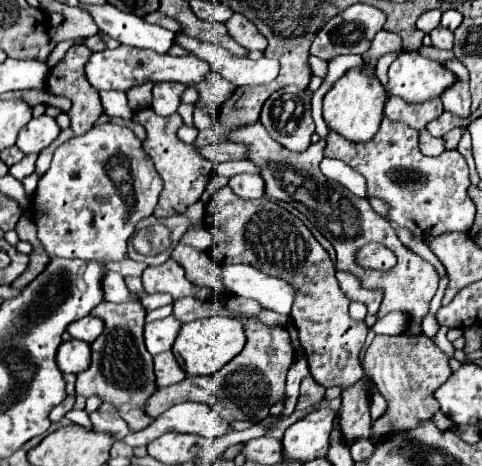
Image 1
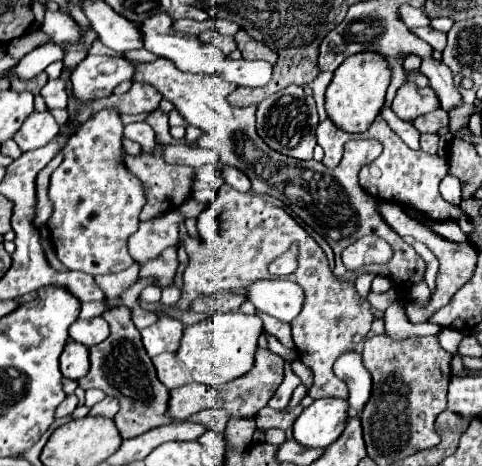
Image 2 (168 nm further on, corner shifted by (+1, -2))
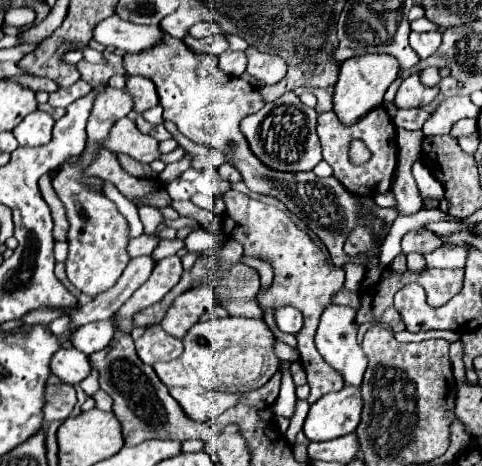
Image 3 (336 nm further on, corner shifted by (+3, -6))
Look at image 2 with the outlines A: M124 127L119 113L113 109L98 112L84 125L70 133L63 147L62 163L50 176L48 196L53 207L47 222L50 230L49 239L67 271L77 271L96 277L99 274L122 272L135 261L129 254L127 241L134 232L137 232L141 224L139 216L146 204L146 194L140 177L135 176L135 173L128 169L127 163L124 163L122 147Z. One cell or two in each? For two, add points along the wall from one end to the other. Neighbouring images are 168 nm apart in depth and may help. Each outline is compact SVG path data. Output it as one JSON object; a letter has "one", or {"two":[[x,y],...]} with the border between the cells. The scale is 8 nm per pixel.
{"A":"one"}

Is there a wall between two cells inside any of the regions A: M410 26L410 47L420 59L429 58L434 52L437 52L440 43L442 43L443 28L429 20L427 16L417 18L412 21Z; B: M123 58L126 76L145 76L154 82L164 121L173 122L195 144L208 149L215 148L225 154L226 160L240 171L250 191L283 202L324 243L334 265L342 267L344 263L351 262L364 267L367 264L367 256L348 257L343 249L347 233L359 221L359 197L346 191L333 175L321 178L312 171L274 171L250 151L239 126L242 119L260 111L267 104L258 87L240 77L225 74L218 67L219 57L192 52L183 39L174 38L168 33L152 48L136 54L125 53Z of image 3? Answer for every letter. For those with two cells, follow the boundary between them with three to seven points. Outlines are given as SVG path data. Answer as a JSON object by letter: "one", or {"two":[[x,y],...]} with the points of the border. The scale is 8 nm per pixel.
{"A":{"two":[[411,31],[435,30],[441,33]]},"B":"one"}

